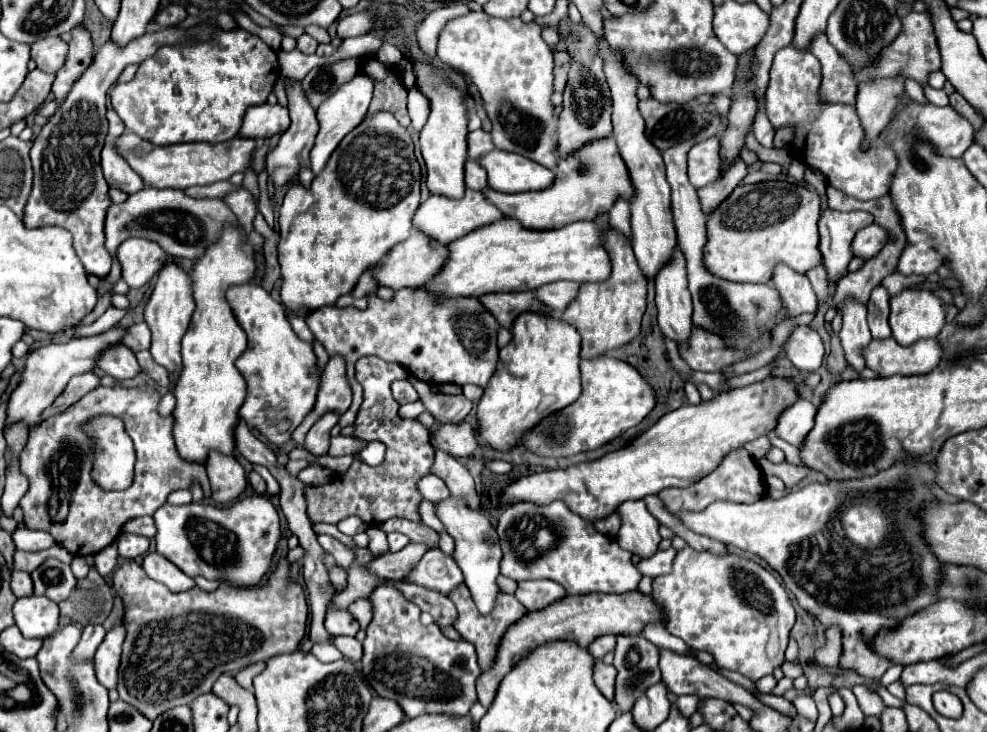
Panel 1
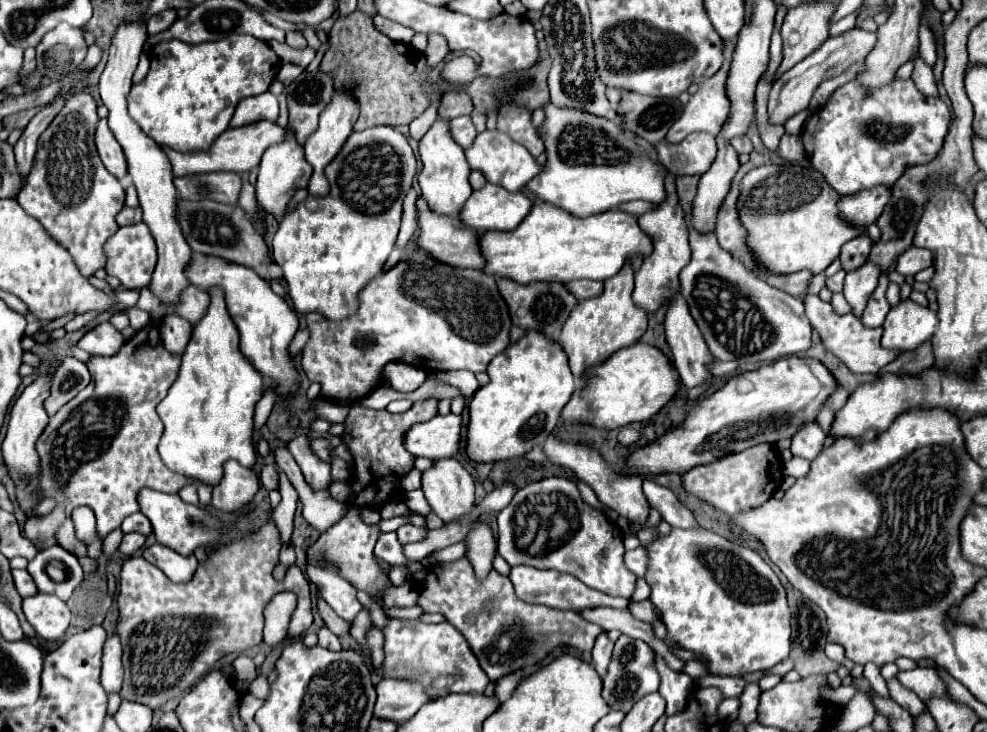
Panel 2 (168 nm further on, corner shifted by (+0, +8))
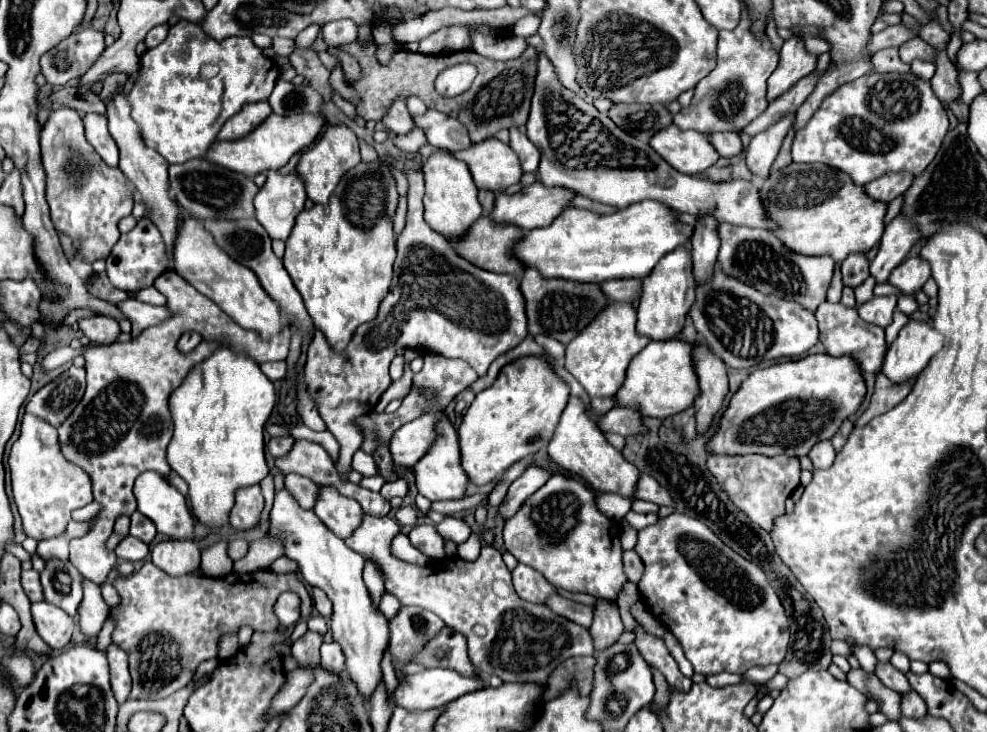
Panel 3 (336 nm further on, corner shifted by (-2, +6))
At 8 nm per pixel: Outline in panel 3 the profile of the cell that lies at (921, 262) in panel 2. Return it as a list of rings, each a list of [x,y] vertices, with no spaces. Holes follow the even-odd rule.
[[[907,257],[899,267],[893,269],[889,283],[899,287],[901,293],[915,293],[923,287],[923,283],[929,279],[931,269],[929,263],[921,257]]]

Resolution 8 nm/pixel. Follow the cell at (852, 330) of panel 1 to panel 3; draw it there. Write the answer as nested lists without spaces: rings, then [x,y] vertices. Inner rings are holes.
[[[895,217],[881,237],[881,247],[871,261],[871,277],[875,277],[877,283],[883,283],[889,279],[891,271],[907,257],[909,249],[919,241],[917,229],[913,223],[905,221],[905,217]]]

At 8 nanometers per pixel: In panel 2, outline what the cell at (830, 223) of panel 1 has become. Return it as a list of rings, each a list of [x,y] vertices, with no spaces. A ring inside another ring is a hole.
[[[871,187],[867,191],[857,191],[855,195],[845,195],[839,209],[845,221],[869,227],[883,213],[889,197],[891,187]]]

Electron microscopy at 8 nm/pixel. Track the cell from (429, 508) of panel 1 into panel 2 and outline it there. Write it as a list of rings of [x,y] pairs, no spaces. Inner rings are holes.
[[[415,489],[415,491],[405,493],[405,503],[407,503],[407,507],[411,511],[415,511],[415,513],[419,513],[423,517],[431,511],[431,507],[429,507],[429,503],[427,503],[427,499],[425,499],[425,495],[423,495],[421,489]]]

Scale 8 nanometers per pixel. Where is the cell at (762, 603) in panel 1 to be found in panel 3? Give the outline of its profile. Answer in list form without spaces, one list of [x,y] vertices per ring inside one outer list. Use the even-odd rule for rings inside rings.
[[[675,511],[667,519],[639,531],[635,551],[645,563],[645,575],[637,585],[639,593],[651,615],[681,643],[695,673],[705,677],[721,671],[745,673],[755,665],[773,665],[785,659],[789,645],[789,619],[775,589],[771,587],[771,581],[761,567],[743,559],[719,541],[707,525]]]

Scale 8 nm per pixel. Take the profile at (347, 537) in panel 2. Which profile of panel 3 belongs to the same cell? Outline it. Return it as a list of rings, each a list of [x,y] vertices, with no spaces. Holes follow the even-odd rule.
[[[363,515],[361,525],[351,533],[351,537],[345,539],[345,545],[357,551],[359,555],[363,555],[365,561],[375,563],[381,569],[385,591],[395,595],[403,607],[415,605],[415,607],[429,609],[437,617],[441,617],[447,627],[463,633],[469,645],[469,659],[483,677],[497,675],[503,679],[503,683],[545,683],[549,673],[557,667],[557,663],[569,657],[575,657],[575,655],[595,653],[593,639],[585,627],[553,613],[547,605],[527,603],[517,597],[513,583],[511,583],[511,571],[505,567],[501,553],[493,545],[485,545],[477,561],[463,561],[461,557],[447,557],[443,561],[435,561],[425,567],[419,567],[419,565],[403,563],[389,553],[391,539],[397,533],[399,533],[399,527],[393,519]]]

